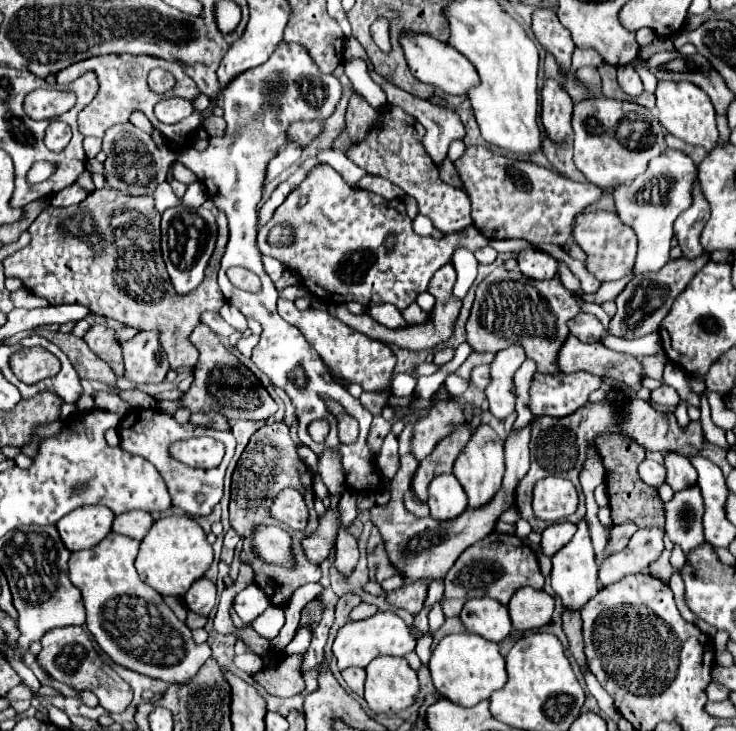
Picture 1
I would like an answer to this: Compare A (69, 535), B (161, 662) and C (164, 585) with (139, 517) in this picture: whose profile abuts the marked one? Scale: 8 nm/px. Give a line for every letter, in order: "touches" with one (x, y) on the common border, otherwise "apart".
A: touches (112, 523)
B: touches (126, 535)
C: touches (147, 532)

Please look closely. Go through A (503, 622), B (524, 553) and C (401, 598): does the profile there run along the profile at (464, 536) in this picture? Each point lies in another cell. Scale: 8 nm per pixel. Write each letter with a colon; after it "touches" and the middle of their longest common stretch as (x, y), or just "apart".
A: apart
B: touches (464, 550)
C: touches (417, 580)

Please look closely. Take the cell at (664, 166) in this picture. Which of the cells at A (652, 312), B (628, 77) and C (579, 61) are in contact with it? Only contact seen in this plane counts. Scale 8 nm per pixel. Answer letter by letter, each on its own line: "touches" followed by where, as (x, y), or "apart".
A: touches (652, 271)
B: apart
C: apart

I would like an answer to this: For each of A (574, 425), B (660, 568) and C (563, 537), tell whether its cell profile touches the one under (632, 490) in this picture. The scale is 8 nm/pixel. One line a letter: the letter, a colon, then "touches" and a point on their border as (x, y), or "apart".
A: touches (621, 436)
B: apart
C: apart

